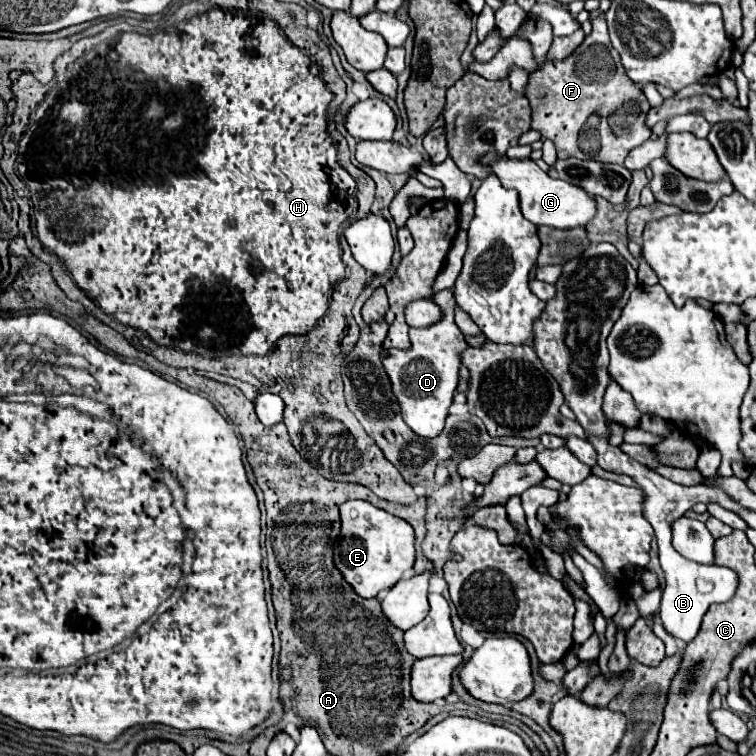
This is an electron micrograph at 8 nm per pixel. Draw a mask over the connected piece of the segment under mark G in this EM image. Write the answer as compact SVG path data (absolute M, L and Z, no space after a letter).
M491 151L479 157L479 163L487 165L491 173L501 181L503 187L515 189L519 193L521 213L533 225L549 225L549 227L567 229L567 227L581 227L583 223L587 223L587 219L595 217L595 201L583 189L551 179L531 159L509 159Z

